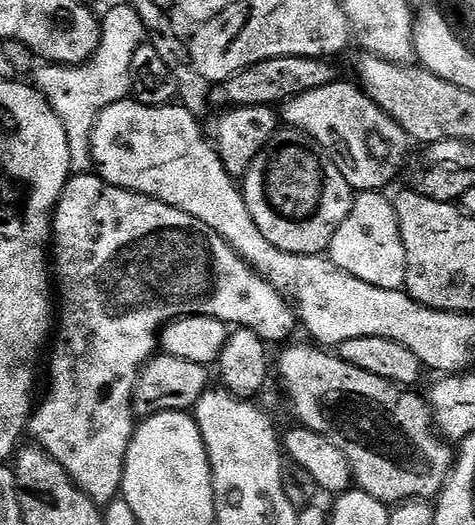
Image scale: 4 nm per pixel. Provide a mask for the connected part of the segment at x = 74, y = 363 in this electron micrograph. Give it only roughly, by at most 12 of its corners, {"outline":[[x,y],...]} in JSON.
{"outline":[[75,174],[32,441],[120,495],[135,379],[208,316],[287,342],[294,307],[217,233]]}

